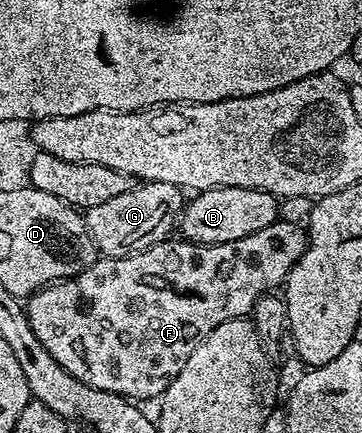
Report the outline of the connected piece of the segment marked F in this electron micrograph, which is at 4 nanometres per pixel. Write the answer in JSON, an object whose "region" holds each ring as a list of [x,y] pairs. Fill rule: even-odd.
{"region":[[[278,220],[278,222],[268,225],[268,229],[260,229],[260,233],[240,237],[240,241],[231,243],[188,243],[181,237],[168,237],[163,243],[152,245],[147,251],[138,251],[135,255],[125,255],[119,259],[98,257],[95,258],[92,266],[81,271],[80,274],[72,276],[71,279],[63,279],[61,283],[50,283],[29,296],[24,303],[28,325],[32,325],[32,333],[36,333],[36,337],[40,337],[40,345],[44,345],[44,349],[48,349],[48,353],[52,353],[54,360],[67,373],[84,381],[84,385],[92,385],[101,391],[124,395],[131,401],[157,400],[168,389],[170,380],[177,377],[180,369],[184,369],[184,361],[188,361],[188,357],[192,357],[196,345],[200,345],[200,341],[204,341],[204,337],[208,337],[208,333],[212,333],[212,329],[224,325],[224,321],[249,316],[259,296],[273,292],[285,284],[286,274],[294,268],[296,261],[302,256],[307,238],[307,232],[299,224]]]}

